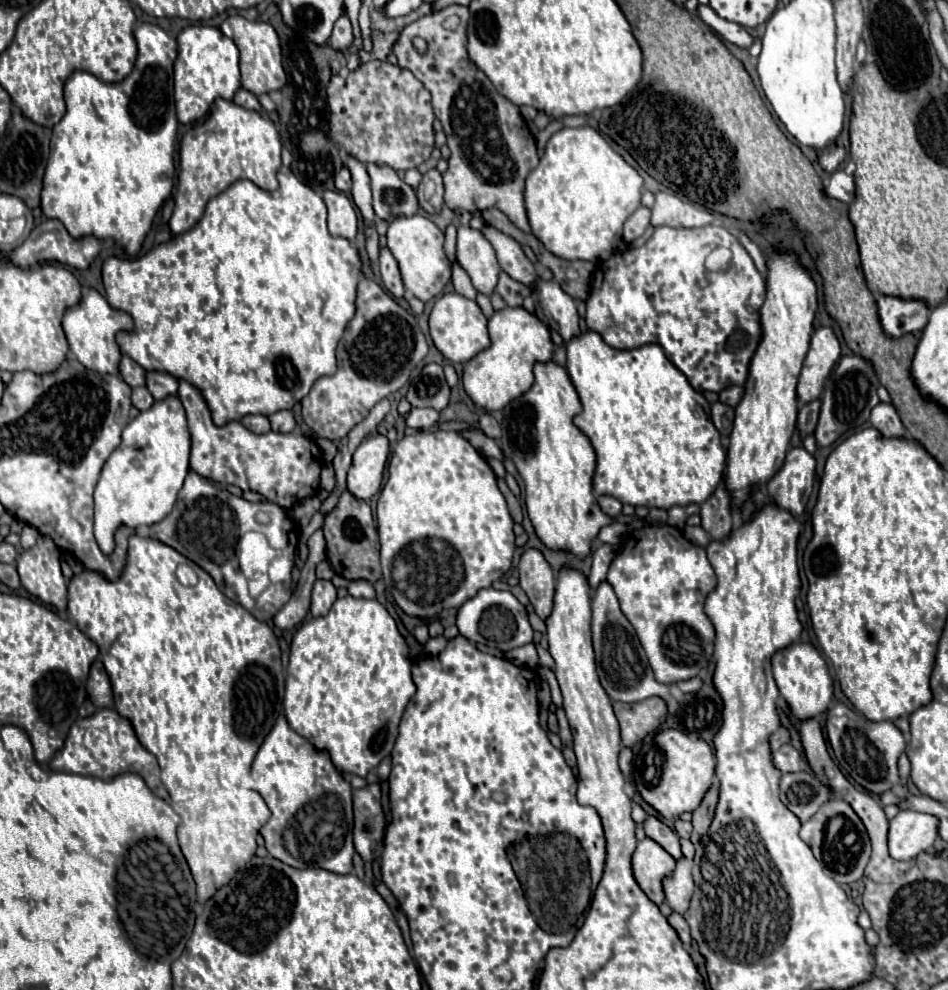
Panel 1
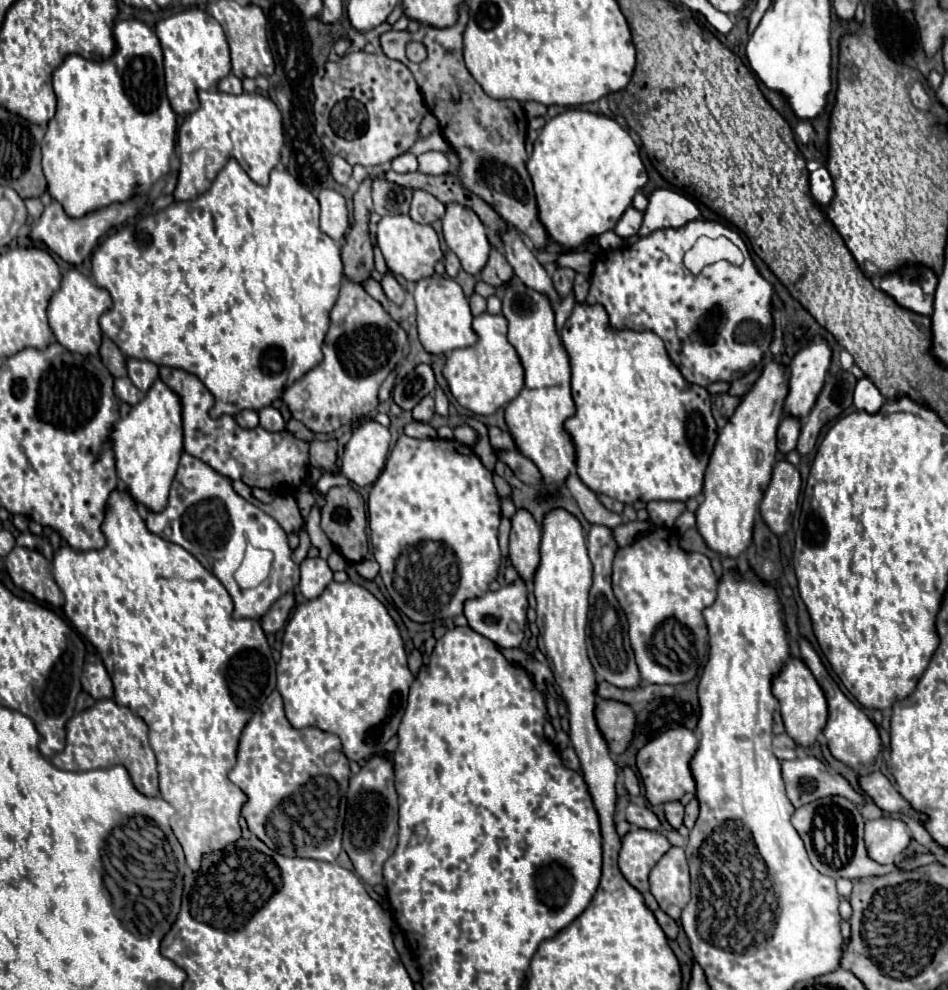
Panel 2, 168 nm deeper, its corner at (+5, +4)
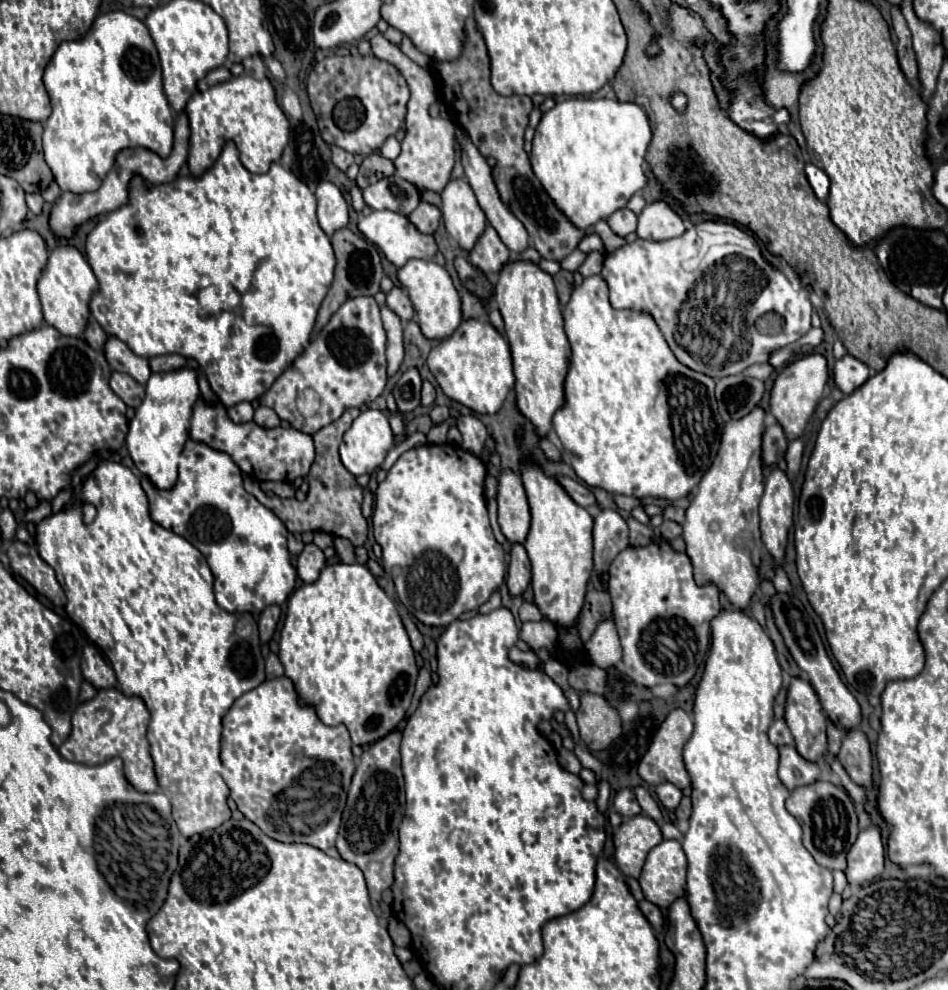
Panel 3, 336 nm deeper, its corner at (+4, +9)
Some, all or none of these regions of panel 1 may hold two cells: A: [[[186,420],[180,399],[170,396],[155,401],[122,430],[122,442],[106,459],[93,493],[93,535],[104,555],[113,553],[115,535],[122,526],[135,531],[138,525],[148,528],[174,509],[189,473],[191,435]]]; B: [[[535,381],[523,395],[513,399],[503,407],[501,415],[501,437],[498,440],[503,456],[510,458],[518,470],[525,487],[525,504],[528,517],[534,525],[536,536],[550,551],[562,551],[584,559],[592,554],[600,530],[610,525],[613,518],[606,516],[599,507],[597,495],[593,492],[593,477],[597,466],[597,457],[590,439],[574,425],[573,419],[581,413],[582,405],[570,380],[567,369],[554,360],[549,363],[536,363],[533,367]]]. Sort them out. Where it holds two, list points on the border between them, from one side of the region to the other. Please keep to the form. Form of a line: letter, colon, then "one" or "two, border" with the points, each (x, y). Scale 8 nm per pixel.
A: one
B: one

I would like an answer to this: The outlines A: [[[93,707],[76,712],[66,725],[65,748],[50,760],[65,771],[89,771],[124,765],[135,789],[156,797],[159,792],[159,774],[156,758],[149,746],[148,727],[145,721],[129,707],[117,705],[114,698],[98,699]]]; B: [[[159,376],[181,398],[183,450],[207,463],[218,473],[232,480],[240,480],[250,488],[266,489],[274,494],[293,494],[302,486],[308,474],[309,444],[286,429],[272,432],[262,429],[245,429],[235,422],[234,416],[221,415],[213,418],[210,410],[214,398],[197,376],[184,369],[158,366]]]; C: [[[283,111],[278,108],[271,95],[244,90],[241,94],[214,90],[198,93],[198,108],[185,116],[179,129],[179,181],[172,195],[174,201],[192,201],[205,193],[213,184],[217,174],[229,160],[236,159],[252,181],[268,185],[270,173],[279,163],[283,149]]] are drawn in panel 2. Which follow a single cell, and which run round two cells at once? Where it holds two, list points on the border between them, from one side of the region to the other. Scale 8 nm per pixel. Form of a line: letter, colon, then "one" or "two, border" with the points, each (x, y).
A: one
B: one
C: one

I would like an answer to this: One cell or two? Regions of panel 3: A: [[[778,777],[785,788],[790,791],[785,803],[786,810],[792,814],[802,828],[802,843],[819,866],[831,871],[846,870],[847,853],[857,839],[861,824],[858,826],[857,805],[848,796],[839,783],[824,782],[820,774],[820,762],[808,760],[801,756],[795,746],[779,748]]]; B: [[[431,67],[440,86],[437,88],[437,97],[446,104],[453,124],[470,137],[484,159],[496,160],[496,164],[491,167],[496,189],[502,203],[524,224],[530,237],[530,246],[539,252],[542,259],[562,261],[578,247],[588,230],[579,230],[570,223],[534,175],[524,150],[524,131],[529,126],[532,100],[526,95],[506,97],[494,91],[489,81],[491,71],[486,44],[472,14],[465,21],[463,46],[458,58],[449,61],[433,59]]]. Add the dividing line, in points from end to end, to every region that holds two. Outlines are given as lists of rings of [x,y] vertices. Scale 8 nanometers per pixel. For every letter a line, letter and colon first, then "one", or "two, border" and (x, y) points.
A: two, border (822, 777), (813, 783), (795, 787), (790, 791)
B: one

